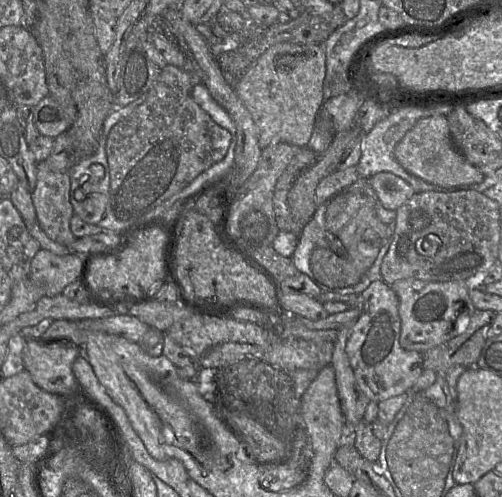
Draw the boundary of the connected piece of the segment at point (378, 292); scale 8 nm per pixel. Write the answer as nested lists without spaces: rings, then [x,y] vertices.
[[[382,279],[372,282],[361,293],[361,314],[346,344],[346,353],[359,387],[377,403],[412,389],[423,372],[423,353],[401,347],[399,300],[391,286]]]

